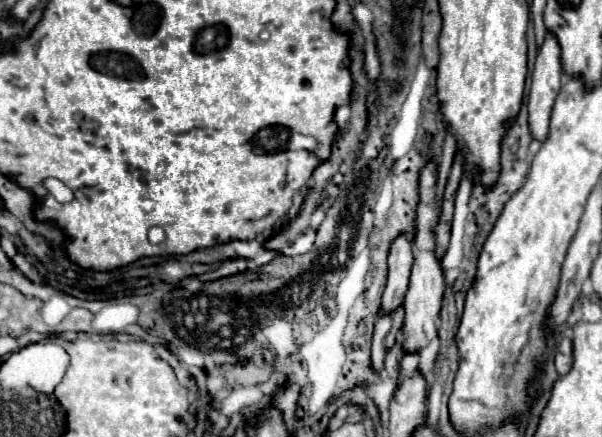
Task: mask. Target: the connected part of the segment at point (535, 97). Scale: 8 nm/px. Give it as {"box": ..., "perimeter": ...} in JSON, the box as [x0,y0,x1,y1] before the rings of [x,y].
{"box":[528,30,562,140],"perimeter":[[[546,30],[544,42],[536,56],[532,86],[530,86],[530,96],[528,96],[530,132],[538,140],[544,140],[548,134],[550,110],[558,96],[560,84],[562,84],[560,44],[558,44],[556,36],[550,30]]]}

